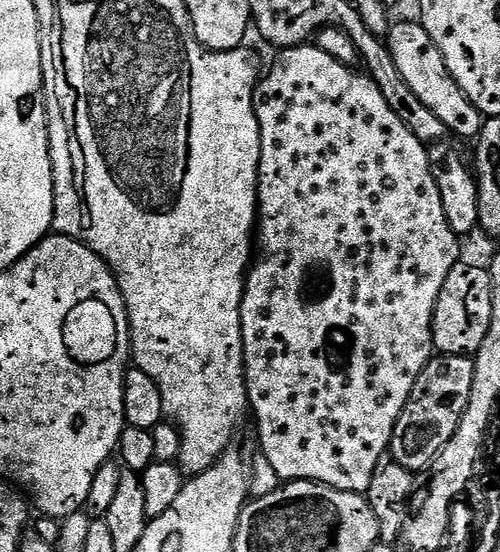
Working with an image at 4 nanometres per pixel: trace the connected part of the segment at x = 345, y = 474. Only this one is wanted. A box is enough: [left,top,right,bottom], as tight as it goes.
[240,43,462,494]

